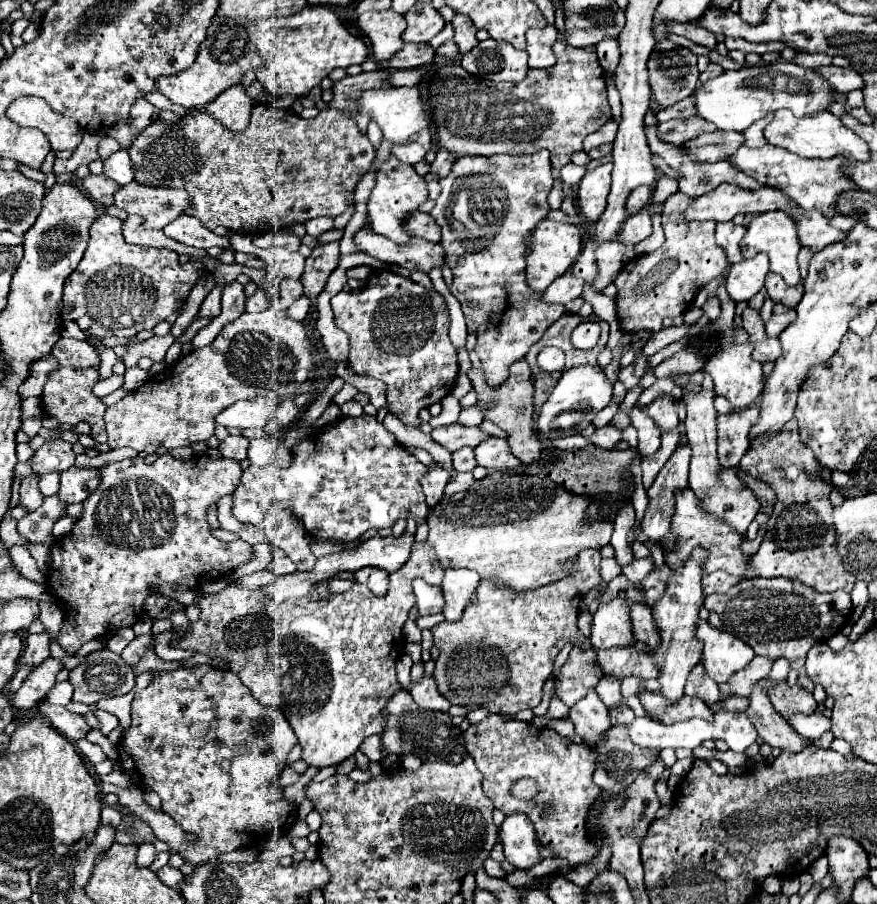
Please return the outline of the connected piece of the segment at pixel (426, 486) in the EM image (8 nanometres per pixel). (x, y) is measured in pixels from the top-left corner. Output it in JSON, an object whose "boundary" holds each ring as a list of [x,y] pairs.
{"boundary":[[[441,463],[429,465],[429,471],[421,477],[421,487],[427,497],[429,507],[433,507],[435,501],[439,501],[443,497],[443,489],[449,479],[451,479],[451,473],[447,469],[443,469]]]}

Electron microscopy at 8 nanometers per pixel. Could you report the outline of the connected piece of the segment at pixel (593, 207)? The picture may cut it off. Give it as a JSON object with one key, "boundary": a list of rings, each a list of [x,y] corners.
{"boundary":[[[611,163],[597,165],[595,169],[587,171],[585,177],[579,181],[577,205],[589,221],[597,221],[607,207],[607,195],[611,187],[611,169],[613,169]]]}

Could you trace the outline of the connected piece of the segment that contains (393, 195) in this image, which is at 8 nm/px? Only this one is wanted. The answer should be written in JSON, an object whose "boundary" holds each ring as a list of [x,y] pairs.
{"boundary":[[[389,157],[387,161],[379,163],[379,169],[377,169],[377,177],[375,177],[375,187],[371,191],[371,197],[369,197],[369,223],[371,223],[371,229],[379,235],[385,235],[389,239],[393,239],[395,243],[407,243],[409,235],[405,231],[401,231],[401,223],[403,219],[415,211],[423,201],[427,199],[427,189],[425,189],[425,179],[419,177],[413,169],[413,165],[407,165],[407,163],[401,163],[397,161],[395,157]]]}

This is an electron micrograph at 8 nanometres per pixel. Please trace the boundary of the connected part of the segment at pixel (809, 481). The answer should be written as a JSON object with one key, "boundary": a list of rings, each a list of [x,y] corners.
{"boundary":[[[791,419],[777,435],[761,435],[761,439],[753,439],[739,465],[749,475],[767,483],[775,491],[777,501],[767,519],[763,543],[747,563],[747,573],[729,575],[727,571],[715,571],[705,575],[705,597],[711,593],[725,593],[739,581],[755,577],[785,577],[791,581],[801,581],[819,593],[831,593],[837,589],[851,591],[855,577],[845,571],[843,561],[833,547],[833,505],[829,501],[829,493],[833,489],[831,471],[821,467],[813,453],[799,441],[797,421]]]}

